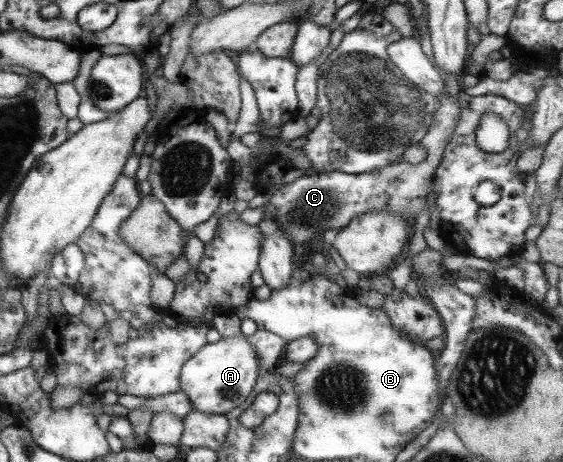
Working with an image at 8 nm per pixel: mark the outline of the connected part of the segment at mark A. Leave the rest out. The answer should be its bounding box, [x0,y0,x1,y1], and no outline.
[179,334,259,415]

